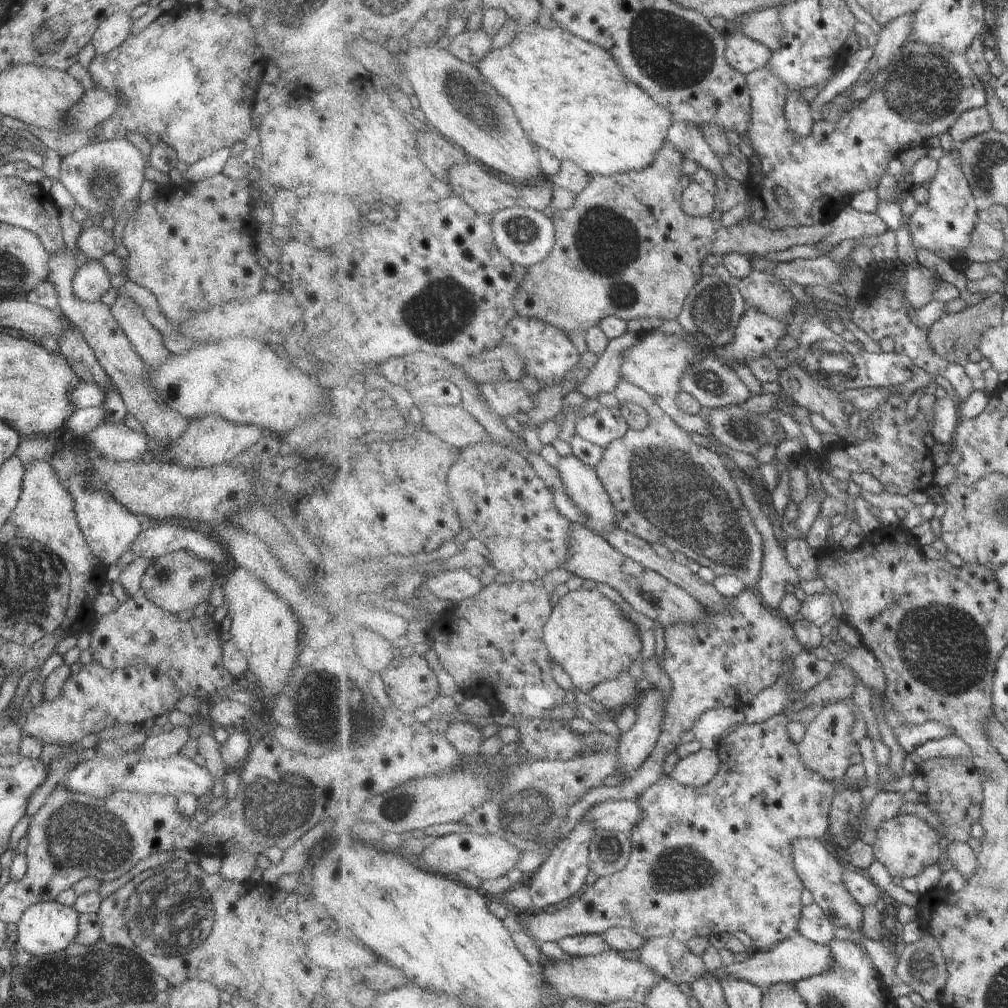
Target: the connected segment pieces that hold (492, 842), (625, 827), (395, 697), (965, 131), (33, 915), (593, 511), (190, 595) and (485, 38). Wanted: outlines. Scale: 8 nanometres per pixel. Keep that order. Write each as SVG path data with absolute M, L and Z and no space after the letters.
M470 831L437 838L431 847L425 847L424 852L419 857L426 865L430 865L435 872L446 873L448 876L457 878L458 872L470 870L485 881L499 879L510 874L510 870L518 868L523 854L524 852L521 852L520 847L505 838L498 838L496 835L485 837Z
M604 801L586 812L587 820L597 831L620 831L630 835L646 816L638 801Z
M422 655L396 656L381 679L394 704L412 714L440 696L440 680Z
M988 107L972 109L965 112L950 130L952 138L960 145L973 139L975 136L994 130L994 120Z
M40 901L34 903L22 914L18 924L16 945L24 948L31 956L49 955L64 950L72 941L78 930L79 915L74 907L61 905L58 901Z
M576 455L562 457L557 468L560 469L560 472L563 474L564 482L568 487L571 497L574 498L574 501L576 501L589 516L586 526L601 534L601 536L609 533L609 530L613 529L614 525L617 525L617 510L614 506L613 498L605 487L605 483L603 483L599 477L597 470L593 466L586 464Z
M177 550L151 559L141 576L141 592L144 596L159 609L175 615L188 608L194 610L201 602L208 601L210 591L217 585L214 563L205 561L187 550Z
M480 28L477 31L467 30L463 35L451 38L449 50L464 62L477 66L494 48L494 39L484 28Z

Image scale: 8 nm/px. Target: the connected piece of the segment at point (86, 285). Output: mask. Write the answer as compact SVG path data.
M88 261L79 267L72 281L73 293L83 301L96 302L110 290L112 276L100 261Z

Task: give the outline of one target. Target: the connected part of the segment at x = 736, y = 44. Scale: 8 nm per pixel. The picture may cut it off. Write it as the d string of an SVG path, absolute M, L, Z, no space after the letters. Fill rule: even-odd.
M736 32L728 34L727 58L730 64L745 75L760 70L769 64L772 50L754 40L750 35Z

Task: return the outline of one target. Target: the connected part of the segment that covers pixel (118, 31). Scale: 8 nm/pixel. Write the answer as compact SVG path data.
M119 10L111 14L94 33L91 43L96 55L105 55L119 47L130 36L130 28L134 24L130 11Z

